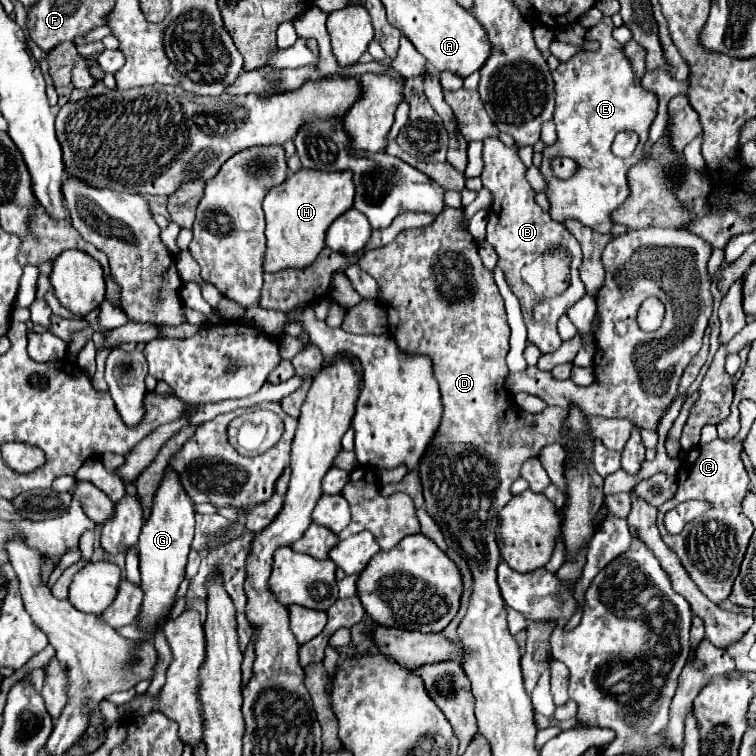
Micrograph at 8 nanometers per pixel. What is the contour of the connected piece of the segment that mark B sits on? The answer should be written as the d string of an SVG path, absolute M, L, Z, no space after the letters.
M488 137L488 141L484 141L482 159L482 185L494 197L488 211L486 241L496 249L496 267L504 271L512 293L520 299L528 341L546 343L544 351L554 351L554 343L562 343L556 333L558 319L566 315L570 305L586 295L584 283L580 281L580 243L564 225L552 221L548 211L534 203L534 189L524 177L526 167L516 155L516 147L506 147L498 137Z

